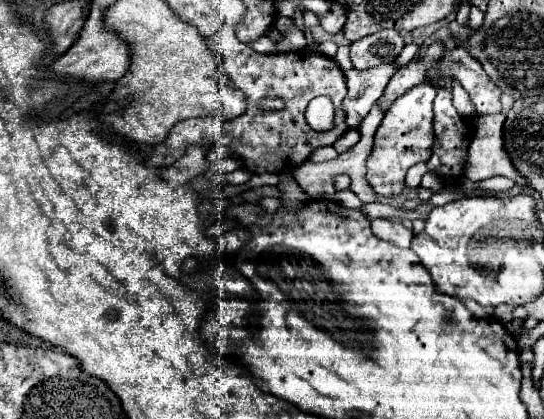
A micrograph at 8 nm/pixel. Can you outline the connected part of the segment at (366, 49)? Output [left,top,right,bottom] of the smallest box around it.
[351,30,403,70]

